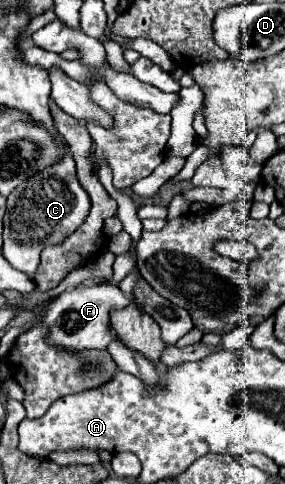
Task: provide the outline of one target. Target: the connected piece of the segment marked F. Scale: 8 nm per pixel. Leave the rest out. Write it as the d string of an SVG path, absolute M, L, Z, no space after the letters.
M130 252L118 254L114 262L114 278L104 286L76 286L74 290L62 292L52 304L48 304L44 320L40 324L50 328L48 342L62 346L66 350L86 350L86 348L106 348L116 336L110 328L110 312L126 308L130 300L116 288L116 284L134 270L136 262Z

